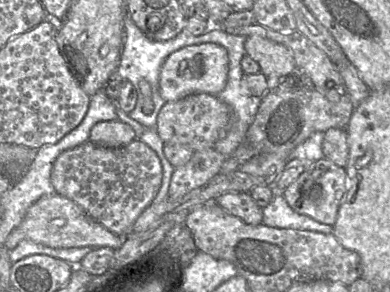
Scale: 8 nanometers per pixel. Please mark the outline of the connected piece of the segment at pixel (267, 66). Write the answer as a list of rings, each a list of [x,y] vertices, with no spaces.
[[[254,35],[246,38],[245,51],[259,64],[261,72],[269,81],[269,89],[294,72],[293,53],[282,44]]]

